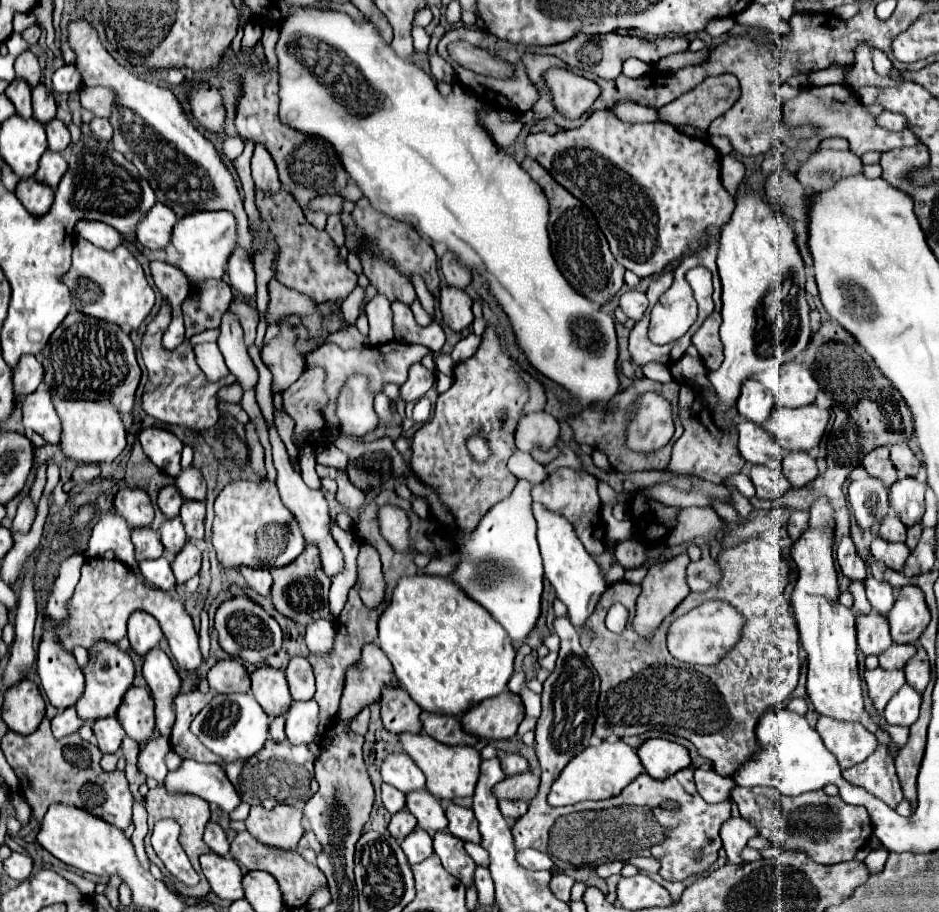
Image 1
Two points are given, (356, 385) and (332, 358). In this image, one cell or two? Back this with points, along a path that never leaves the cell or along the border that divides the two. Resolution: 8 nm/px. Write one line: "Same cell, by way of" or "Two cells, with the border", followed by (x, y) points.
Two cells, with the border (341, 434), (339, 418), (335, 414), (335, 406), (337, 406), (338, 393), (341, 391), (346, 379), (353, 374), (367, 376), (370, 391), (374, 395)

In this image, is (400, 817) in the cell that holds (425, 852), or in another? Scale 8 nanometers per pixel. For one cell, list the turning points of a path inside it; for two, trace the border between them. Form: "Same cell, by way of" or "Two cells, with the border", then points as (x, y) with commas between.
Two cells, with the border (400, 843), (407, 836), (409, 836), (409, 834), (411, 834), (411, 832), (413, 832), (413, 830), (415, 830), (415, 828), (418, 825)

